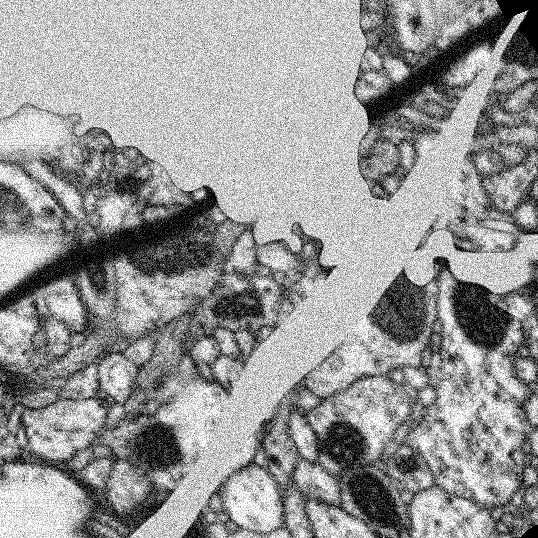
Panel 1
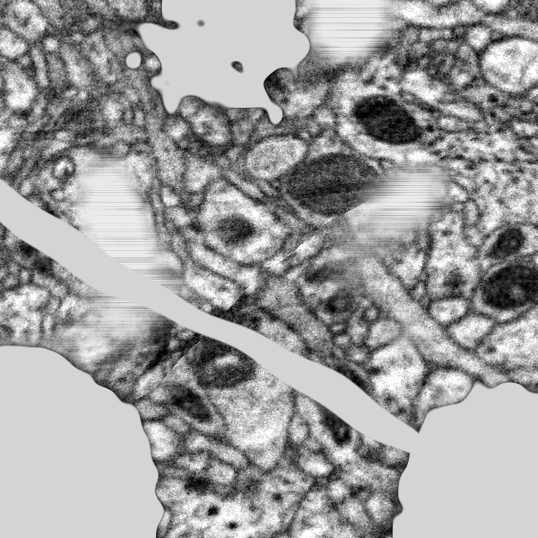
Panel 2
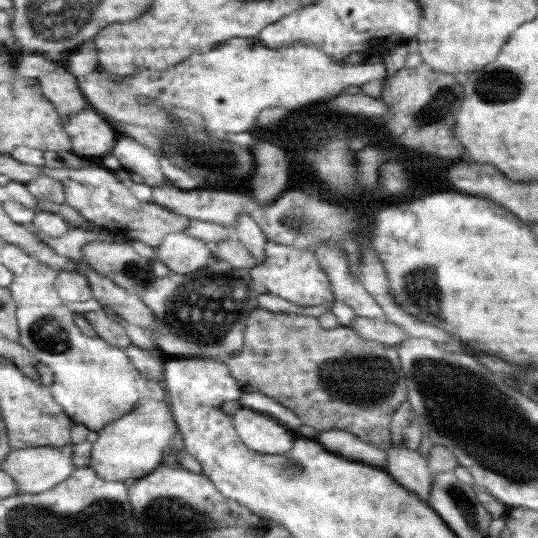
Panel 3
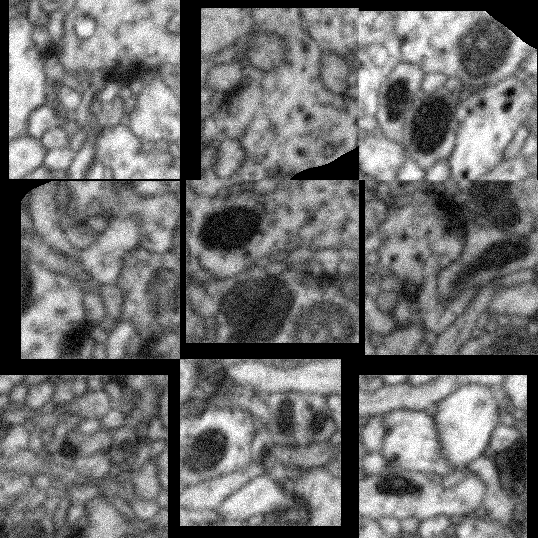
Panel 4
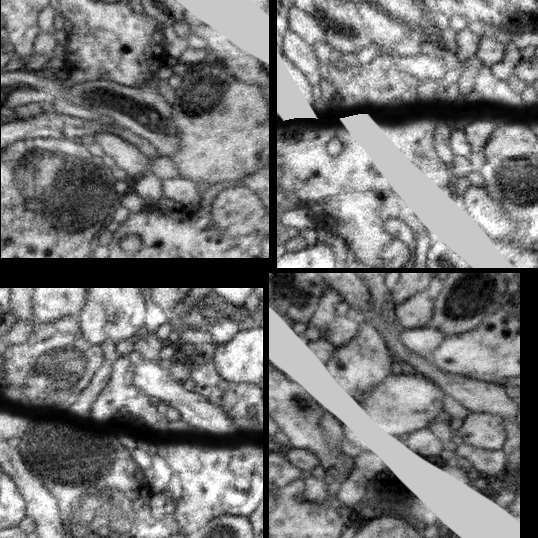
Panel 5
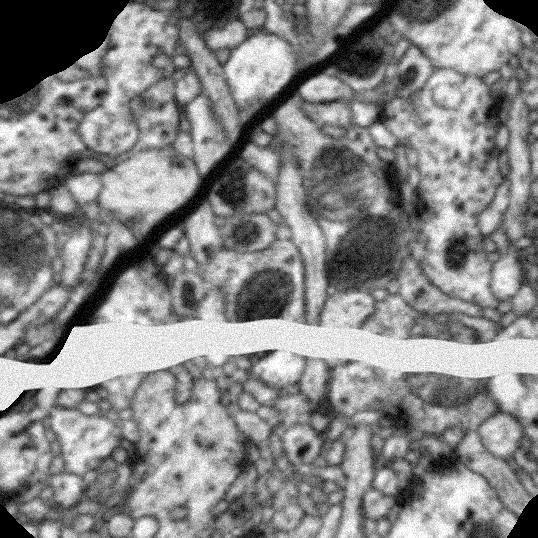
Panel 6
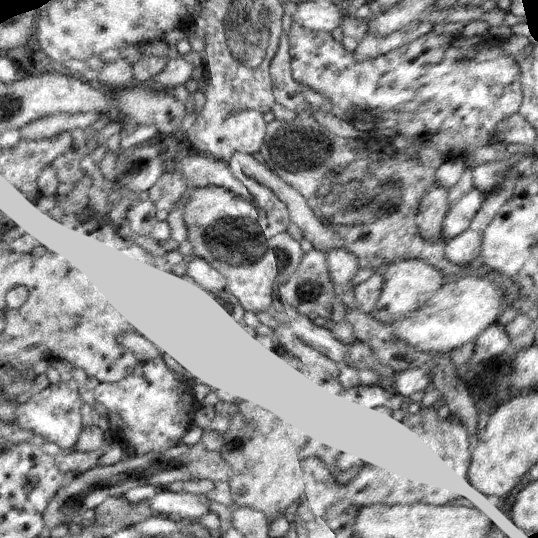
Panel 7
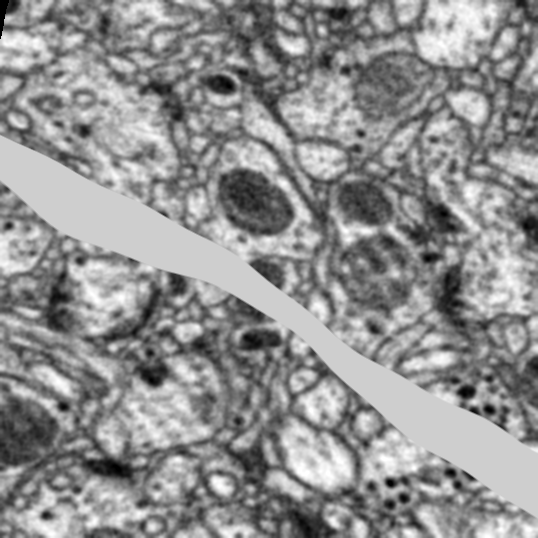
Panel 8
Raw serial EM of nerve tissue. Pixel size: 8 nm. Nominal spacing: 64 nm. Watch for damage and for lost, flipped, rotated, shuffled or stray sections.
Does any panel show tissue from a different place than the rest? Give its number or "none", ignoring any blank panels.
3

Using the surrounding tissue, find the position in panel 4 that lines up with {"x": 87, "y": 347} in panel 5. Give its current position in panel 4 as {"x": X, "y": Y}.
{"x": 166, "y": 260}

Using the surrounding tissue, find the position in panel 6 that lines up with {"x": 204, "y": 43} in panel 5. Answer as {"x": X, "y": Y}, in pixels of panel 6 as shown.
{"x": 187, "y": 243}

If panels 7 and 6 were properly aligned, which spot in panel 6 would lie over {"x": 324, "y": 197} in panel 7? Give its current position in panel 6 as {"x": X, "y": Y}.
{"x": 330, "y": 214}

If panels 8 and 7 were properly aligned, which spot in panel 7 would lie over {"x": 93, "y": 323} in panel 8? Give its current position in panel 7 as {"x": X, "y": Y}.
{"x": 158, "y": 434}

